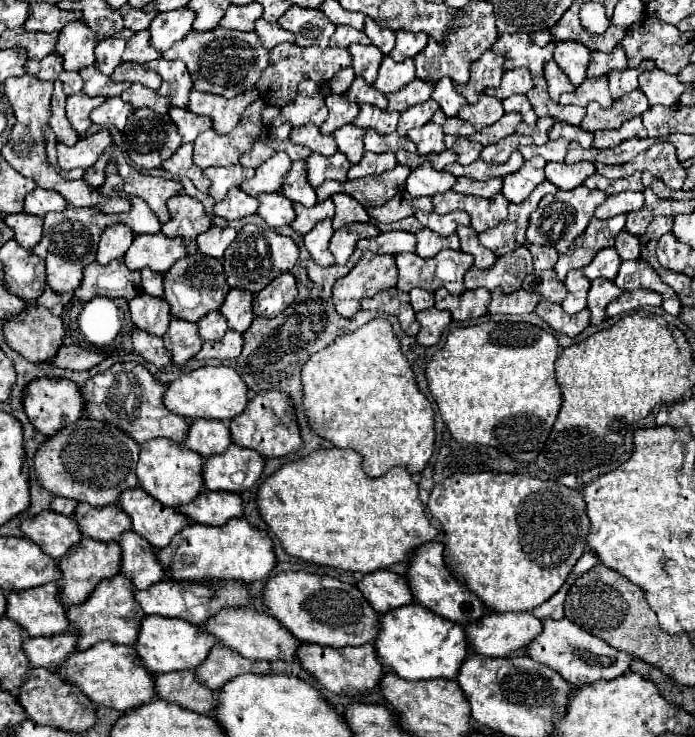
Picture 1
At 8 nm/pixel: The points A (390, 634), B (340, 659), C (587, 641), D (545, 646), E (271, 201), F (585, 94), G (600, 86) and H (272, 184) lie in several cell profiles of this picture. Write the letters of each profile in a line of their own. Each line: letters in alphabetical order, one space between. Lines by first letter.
A
B
C D
E
F G
H

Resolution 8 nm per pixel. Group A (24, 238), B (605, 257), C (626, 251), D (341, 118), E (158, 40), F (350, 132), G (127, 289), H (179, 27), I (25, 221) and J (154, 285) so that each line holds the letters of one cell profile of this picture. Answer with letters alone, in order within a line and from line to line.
A I
B
C
D
E H
F
G
J

